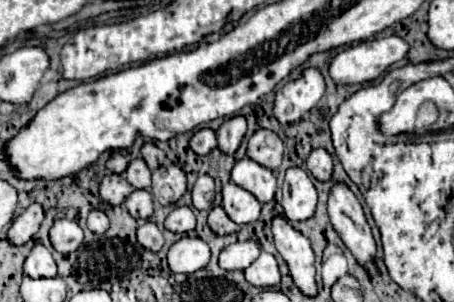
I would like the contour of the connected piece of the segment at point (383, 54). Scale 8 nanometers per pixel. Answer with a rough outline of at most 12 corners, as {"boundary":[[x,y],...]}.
{"boundary":[[400,36],[364,40],[330,62],[336,84],[366,84],[408,54]]}

